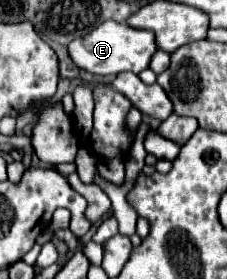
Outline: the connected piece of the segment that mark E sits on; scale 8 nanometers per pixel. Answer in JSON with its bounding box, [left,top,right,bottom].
[68,21,156,75]

